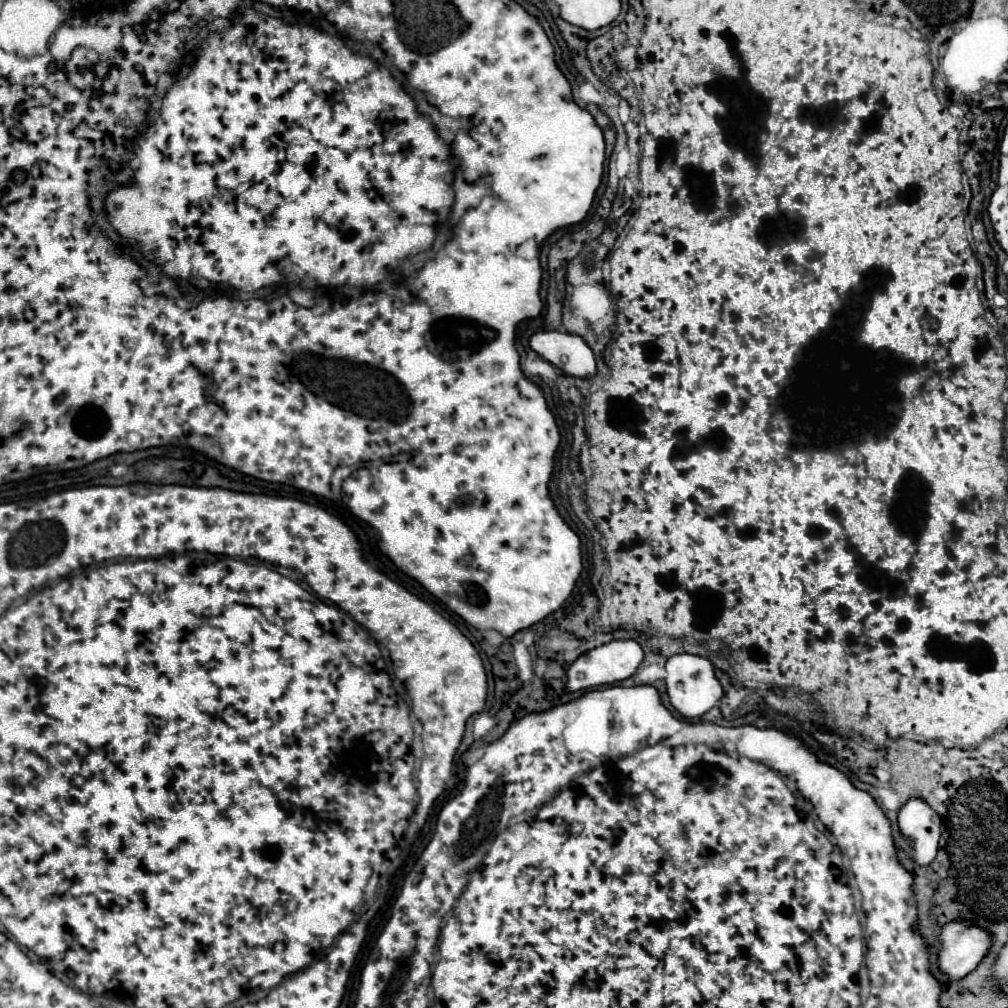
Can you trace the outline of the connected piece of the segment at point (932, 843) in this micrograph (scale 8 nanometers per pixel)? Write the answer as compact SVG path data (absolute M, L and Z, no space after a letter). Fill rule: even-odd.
M909 800L897 816L899 832L913 842L913 862L927 866L937 856L937 842L941 836L941 818L923 800Z

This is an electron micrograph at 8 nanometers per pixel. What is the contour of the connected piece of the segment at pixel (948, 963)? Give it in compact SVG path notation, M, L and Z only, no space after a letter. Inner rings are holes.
M971 922L945 924L937 936L939 970L949 980L959 980L975 970L991 946L991 934Z

